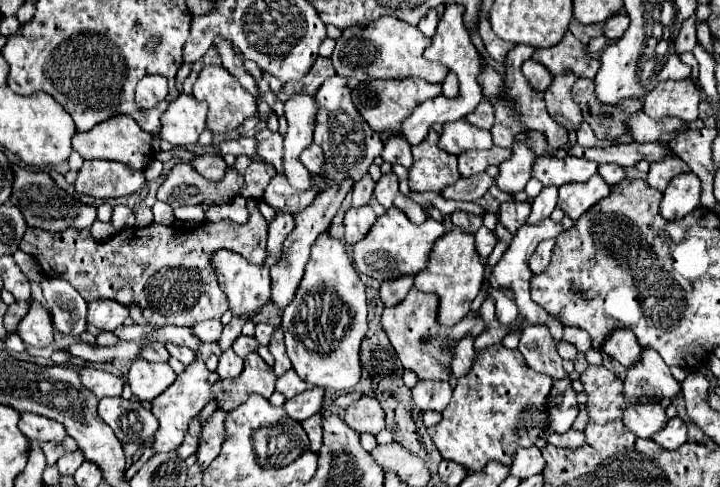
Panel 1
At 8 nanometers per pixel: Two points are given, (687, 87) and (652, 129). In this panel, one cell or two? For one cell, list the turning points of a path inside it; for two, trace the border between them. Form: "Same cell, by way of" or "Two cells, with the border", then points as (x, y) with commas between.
Two cells, with the border (642, 110), (643, 113), (651, 117), (651, 119), (659, 120), (668, 117), (681, 119), (681, 121), (687, 122)

